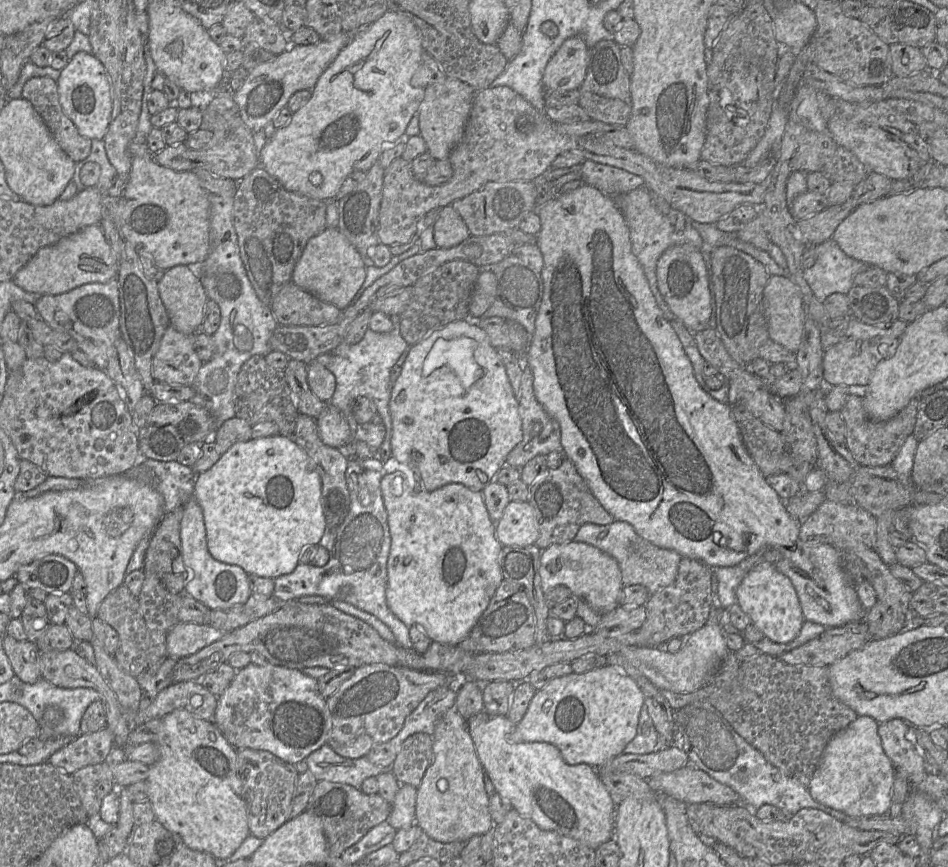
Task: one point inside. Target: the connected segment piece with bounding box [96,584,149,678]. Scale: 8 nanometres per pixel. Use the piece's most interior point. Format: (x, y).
(120, 609)

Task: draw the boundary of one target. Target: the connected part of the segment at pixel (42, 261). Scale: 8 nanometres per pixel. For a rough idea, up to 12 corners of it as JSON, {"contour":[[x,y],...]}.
{"contour":[[97,224],[40,248],[12,281],[58,295],[117,278]]}

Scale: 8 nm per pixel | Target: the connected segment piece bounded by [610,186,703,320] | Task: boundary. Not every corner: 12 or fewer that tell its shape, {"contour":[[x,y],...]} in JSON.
{"contour":[[646,186],[610,197],[629,227],[632,253],[666,320],[657,262],[671,246],[701,251],[690,224],[676,231]]}

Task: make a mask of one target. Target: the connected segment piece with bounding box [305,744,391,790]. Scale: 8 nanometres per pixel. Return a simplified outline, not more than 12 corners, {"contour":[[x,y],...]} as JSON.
{"contour":[[324,744],[305,758],[317,782],[349,784],[391,768],[342,757]]}

